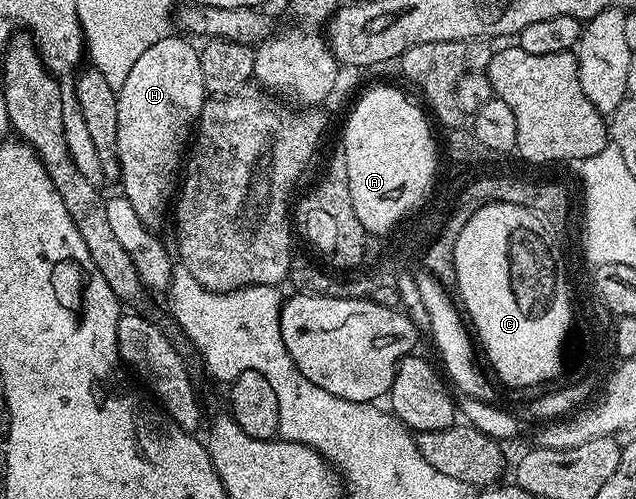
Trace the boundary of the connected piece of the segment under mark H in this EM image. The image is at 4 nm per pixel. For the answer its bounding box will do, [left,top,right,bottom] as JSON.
[116,34,206,226]

